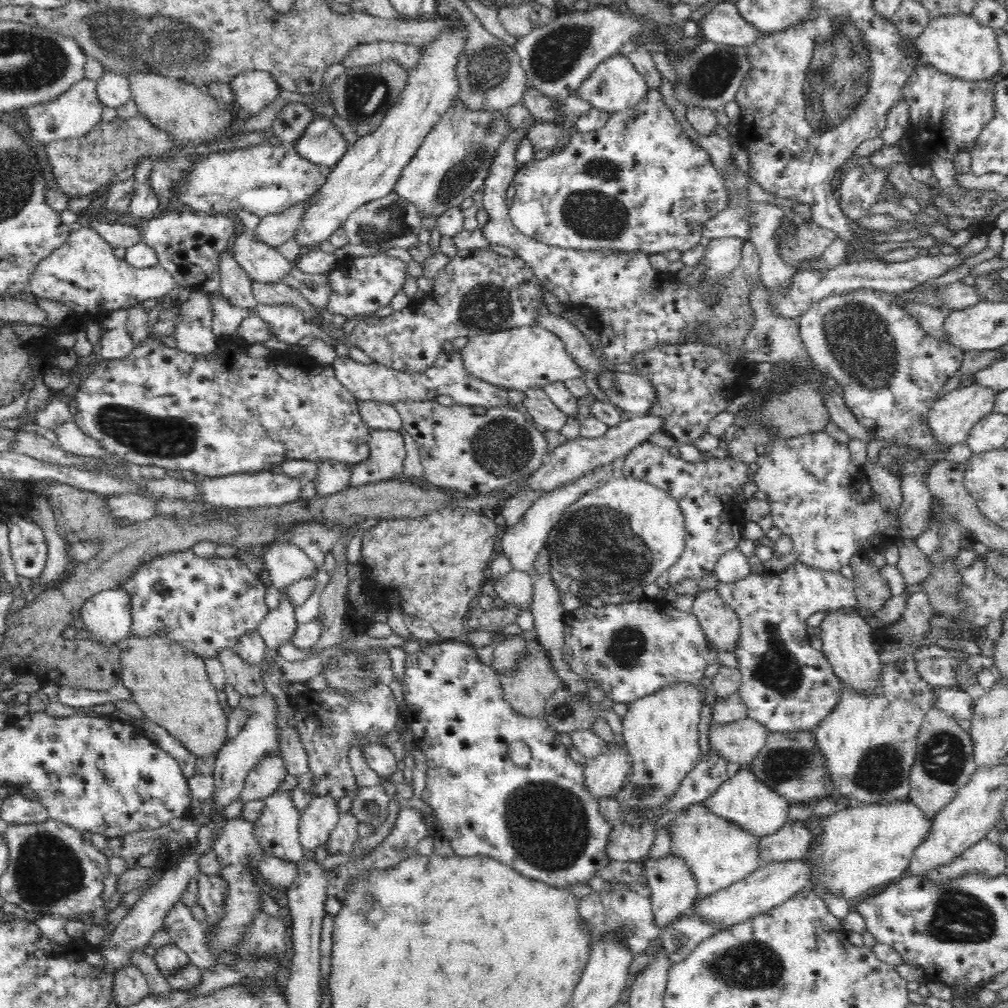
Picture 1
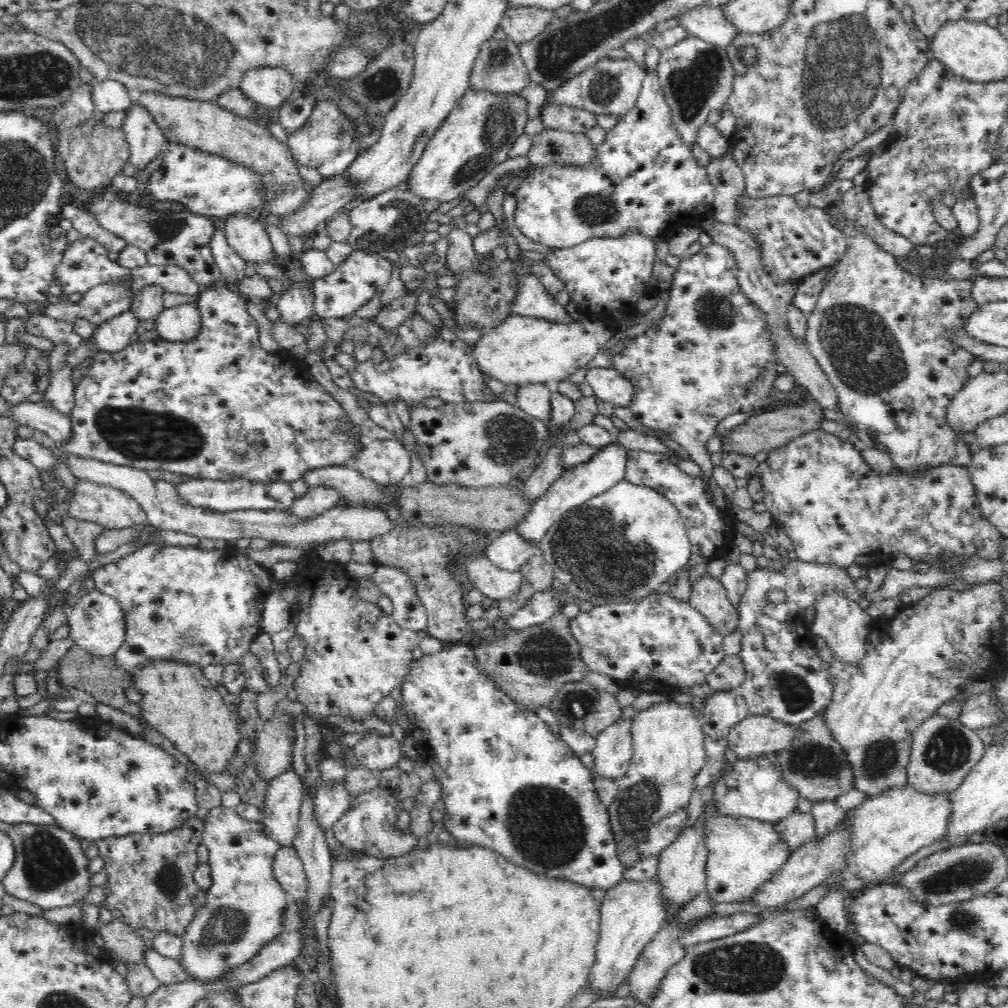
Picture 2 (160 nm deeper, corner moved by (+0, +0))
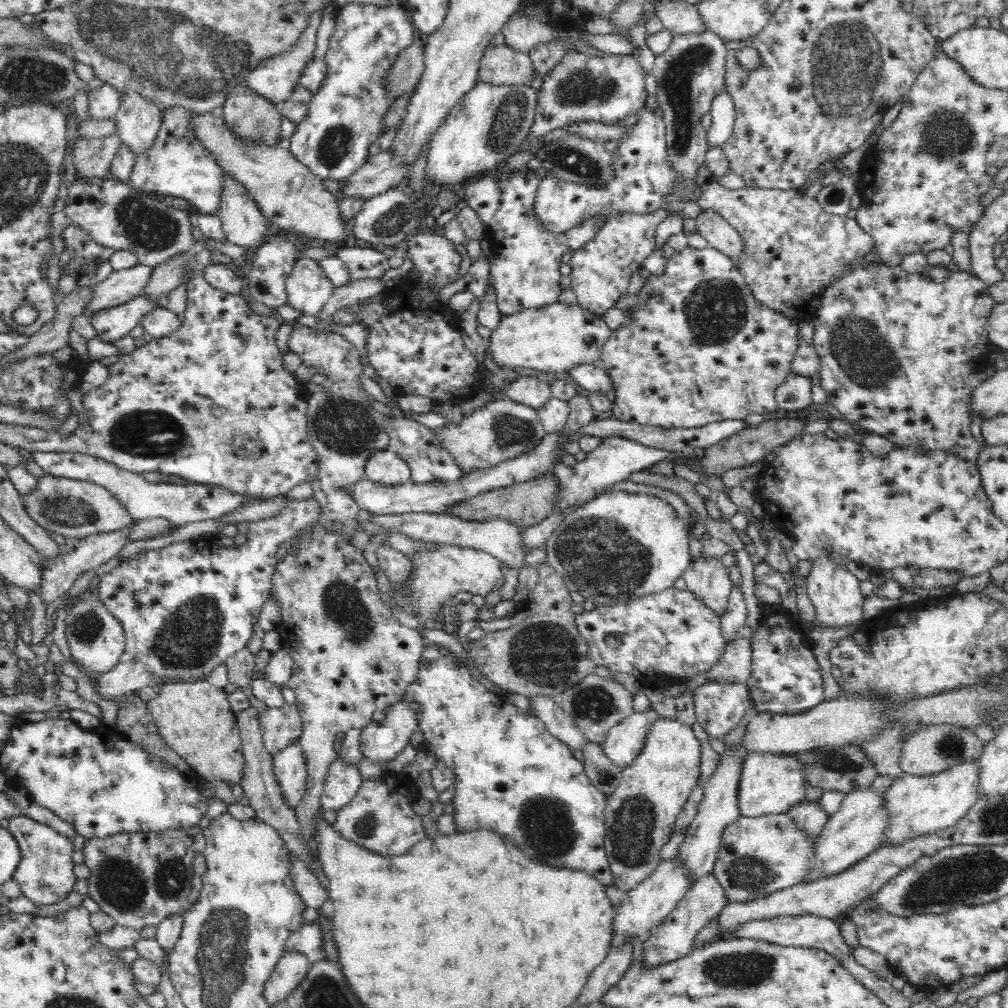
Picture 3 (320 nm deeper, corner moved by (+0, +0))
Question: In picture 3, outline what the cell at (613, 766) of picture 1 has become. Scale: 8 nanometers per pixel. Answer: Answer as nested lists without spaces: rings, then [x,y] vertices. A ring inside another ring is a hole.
[[[646,709],[644,712],[635,711],[632,716],[626,717],[611,728],[601,742],[604,756],[624,770],[640,754],[649,725],[660,716],[660,711]]]

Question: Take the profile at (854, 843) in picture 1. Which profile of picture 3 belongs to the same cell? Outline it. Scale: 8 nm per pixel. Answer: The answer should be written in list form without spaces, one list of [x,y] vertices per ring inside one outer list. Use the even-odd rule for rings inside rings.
[[[977,760],[955,766],[934,776],[911,776],[904,773],[904,776],[894,780],[881,796],[881,806],[887,814],[887,819],[879,846],[900,846],[908,840],[936,835],[936,832],[954,826],[966,816],[977,801],[975,795],[977,780]]]

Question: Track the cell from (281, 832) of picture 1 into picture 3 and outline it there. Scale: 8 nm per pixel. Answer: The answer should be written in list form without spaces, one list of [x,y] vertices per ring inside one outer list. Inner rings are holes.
[[[298,742],[286,746],[273,756],[273,769],[284,802],[292,809],[297,807],[306,790],[306,763]]]

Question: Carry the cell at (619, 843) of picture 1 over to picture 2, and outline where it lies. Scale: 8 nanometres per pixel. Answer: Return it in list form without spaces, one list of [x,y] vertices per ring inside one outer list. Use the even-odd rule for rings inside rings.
[[[686,808],[677,809],[674,814],[651,824],[644,840],[637,842],[637,856],[642,859],[658,856],[669,844],[676,841],[681,834],[682,826],[688,821]]]

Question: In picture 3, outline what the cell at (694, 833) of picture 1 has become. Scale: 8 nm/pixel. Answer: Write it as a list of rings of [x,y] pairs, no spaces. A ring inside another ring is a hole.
[[[784,814],[739,816],[722,832],[713,868],[728,903],[747,903],[798,884],[813,855],[813,840]]]

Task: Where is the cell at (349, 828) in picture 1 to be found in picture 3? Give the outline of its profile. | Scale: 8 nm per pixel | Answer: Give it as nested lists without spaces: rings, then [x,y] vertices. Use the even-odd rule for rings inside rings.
[[[384,771],[378,778],[362,781],[354,800],[337,812],[332,826],[340,837],[355,845],[384,856],[400,856],[428,837],[424,817],[415,814],[411,807],[418,794],[413,780]]]

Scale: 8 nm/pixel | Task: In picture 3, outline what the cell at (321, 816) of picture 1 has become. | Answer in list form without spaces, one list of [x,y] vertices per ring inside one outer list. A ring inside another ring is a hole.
[[[339,758],[332,762],[326,776],[321,805],[323,810],[338,812],[354,800],[362,779],[357,766],[344,764]]]

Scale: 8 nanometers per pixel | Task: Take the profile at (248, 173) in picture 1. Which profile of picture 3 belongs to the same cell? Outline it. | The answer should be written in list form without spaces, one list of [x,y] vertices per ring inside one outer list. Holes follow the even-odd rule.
[[[183,107],[162,110],[163,122],[154,147],[135,158],[134,170],[128,183],[144,192],[156,192],[169,199],[182,198],[198,209],[201,215],[218,217],[226,188],[227,176],[222,166],[209,151],[197,143],[189,126],[189,112]]]

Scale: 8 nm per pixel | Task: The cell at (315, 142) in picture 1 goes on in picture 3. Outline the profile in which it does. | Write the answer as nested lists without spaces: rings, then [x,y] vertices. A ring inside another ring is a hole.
[[[352,3],[340,7],[338,26],[325,56],[329,67],[328,77],[318,92],[313,94],[306,118],[296,126],[296,132],[290,139],[292,155],[321,179],[344,180],[367,161],[371,145],[385,132],[384,117],[392,103],[386,99],[384,78],[395,56],[414,42],[414,27],[407,17],[408,12],[400,5]]]

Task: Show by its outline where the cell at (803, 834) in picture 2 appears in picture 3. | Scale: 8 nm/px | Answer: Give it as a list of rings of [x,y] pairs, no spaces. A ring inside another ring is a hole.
[[[805,800],[790,807],[785,813],[790,820],[795,822],[797,828],[806,833],[810,839],[820,835],[829,819],[827,812],[820,808],[818,802],[806,802]]]

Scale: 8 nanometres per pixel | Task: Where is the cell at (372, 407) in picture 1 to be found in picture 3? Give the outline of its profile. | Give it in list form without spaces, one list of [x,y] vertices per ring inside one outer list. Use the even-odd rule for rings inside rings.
[[[385,415],[384,428],[389,434],[389,443],[387,448],[398,453],[408,465],[410,465],[411,479],[418,483],[430,481],[445,481],[460,478],[468,472],[463,472],[459,466],[452,460],[452,457],[444,452],[435,440],[431,429],[418,421],[413,423],[408,419],[397,419]]]

